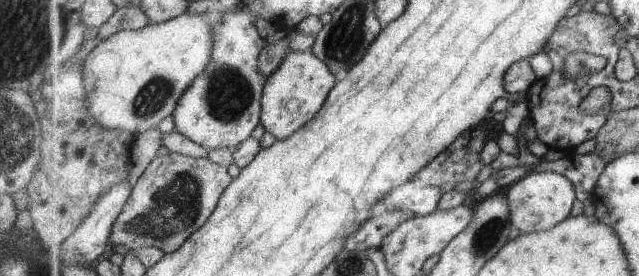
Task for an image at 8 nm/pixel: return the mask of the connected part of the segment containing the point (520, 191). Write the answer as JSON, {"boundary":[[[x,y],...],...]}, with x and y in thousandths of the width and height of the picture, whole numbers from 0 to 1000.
{"boundary":[[[831,620],[798,678],[793,717],[803,822],[817,848],[842,844],[864,830],[892,786],[903,721],[903,688],[897,656],[879,630]]]}

